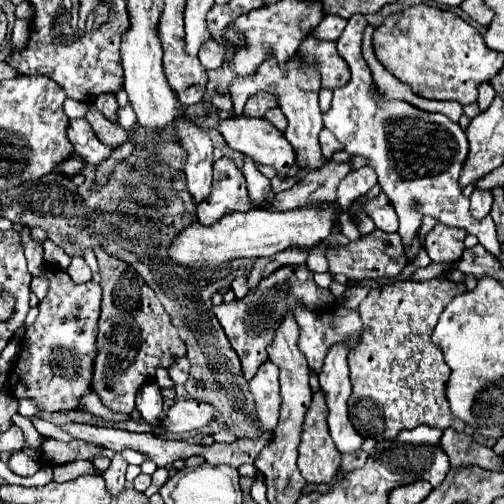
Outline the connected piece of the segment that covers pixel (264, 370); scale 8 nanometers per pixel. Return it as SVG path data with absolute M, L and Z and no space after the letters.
M265 362L257 370L257 374L249 380L249 384L251 384L251 392L255 396L259 424L261 424L261 428L271 432L279 420L279 404L281 404L279 368L275 368L275 364L271 364L271 362Z

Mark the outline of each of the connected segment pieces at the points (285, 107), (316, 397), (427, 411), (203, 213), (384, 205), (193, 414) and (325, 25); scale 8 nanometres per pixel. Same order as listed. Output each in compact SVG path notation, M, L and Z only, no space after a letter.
M295 54L291 60L287 60L283 64L277 64L273 58L269 58L259 66L255 76L237 78L229 86L229 92L233 96L234 118L241 116L243 106L249 96L253 96L261 90L277 94L279 108L283 110L283 114L289 122L289 126L283 134L287 136L287 140L291 142L291 146L295 150L295 164L299 170L315 172L315 168L323 168L323 164L327 164L327 160L321 154L321 144L319 144L319 132L323 130L323 118L319 112L319 88L321 88L319 74L301 58L301 54Z
M313 392L311 408L307 410L301 444L299 444L299 470L307 482L329 482L341 462L329 428L327 428L327 398L323 392Z
M433 278L427 282L401 280L381 290L371 290L367 298L361 302L359 314L363 320L363 334L361 334L361 342L349 352L349 370L351 370L351 386L353 386L353 394L349 398L349 420L363 438L389 442L401 430L405 428L411 430L421 424L441 430L449 426L453 426L457 432L463 430L465 424L451 414L445 398L445 382L449 378L449 366L443 360L441 348L431 340L431 332L443 308L465 290L467 290L465 284L457 284L447 278Z
M227 156L219 158L213 164L213 184L211 196L197 204L197 218L201 224L213 224L223 214L229 212L247 212L251 208L245 176L241 168Z
M383 192L365 204L365 212L371 216L375 226L383 232L397 232L397 216L393 210L393 204L383 196Z
M177 400L167 416L163 418L163 428L167 432L187 432L207 426L215 416L213 404L197 400Z
M325 16L323 20L321 20L321 24L317 26L317 28L313 28L313 36L317 38L317 40L337 40L339 38L339 34L343 32L343 28L345 28L345 24L347 24L347 20L343 20L341 16Z

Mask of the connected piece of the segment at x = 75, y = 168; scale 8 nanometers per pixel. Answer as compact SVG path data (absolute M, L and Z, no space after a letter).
M73 156L73 158L69 158L69 160L65 160L65 162L59 164L59 172L67 174L67 176L75 176L75 174L81 172L83 166L85 166L85 162L79 156Z

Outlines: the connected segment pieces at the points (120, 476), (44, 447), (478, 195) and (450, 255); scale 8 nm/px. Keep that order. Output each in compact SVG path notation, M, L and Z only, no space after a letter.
M117 454L111 460L111 466L101 474L103 480L107 482L107 492L111 492L111 496L119 496L119 492L123 492L123 488L125 488L125 468L127 468L127 462Z
M43 438L41 442L41 462L51 466L75 462L75 460L93 460L95 456L103 454L105 448L99 448L97 444L87 444L83 440L71 440L61 442L55 438Z
M473 190L471 194L471 216L475 218L483 218L491 212L491 204L493 204L493 196L489 190Z
M437 224L425 238L425 250L433 262L455 262L465 250L463 238L463 230Z

